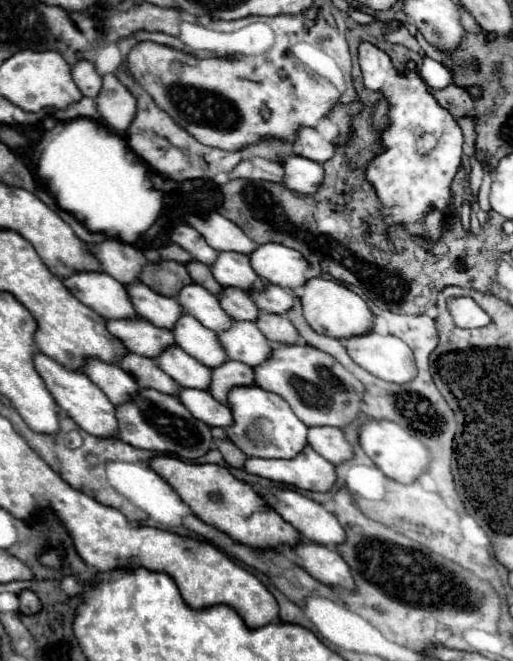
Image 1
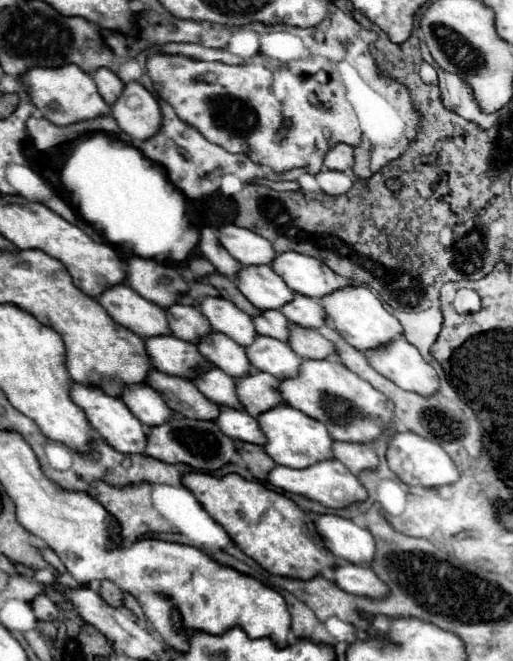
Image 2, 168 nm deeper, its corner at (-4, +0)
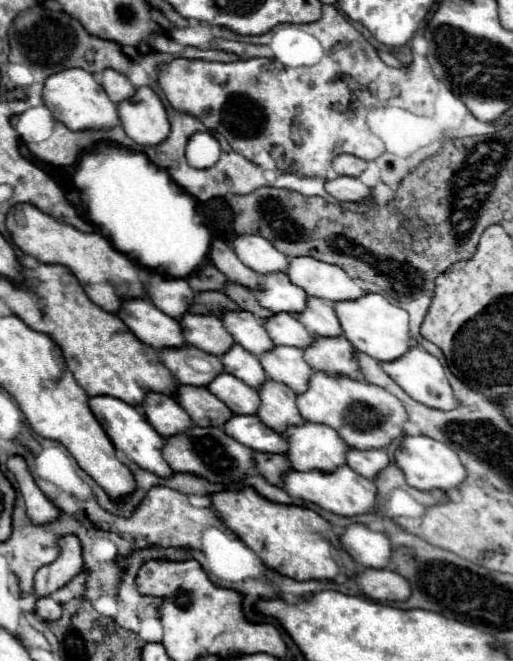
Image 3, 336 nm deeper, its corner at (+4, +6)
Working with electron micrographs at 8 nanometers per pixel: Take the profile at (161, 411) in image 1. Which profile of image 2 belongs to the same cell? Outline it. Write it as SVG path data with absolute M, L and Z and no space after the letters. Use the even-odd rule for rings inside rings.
M174 413L166 423L146 429L146 455L154 459L166 459L166 463L186 463L192 469L204 473L212 473L230 463L234 447L234 439L222 435L214 421L188 419L178 413Z

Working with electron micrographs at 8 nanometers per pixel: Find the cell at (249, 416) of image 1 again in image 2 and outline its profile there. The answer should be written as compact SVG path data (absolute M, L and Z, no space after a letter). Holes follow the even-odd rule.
M280 403L264 413L260 413L258 417L258 425L260 425L260 431L264 433L266 437L266 443L264 443L264 451L266 455L270 455L278 465L286 465L286 467L294 467L294 469L302 469L302 467L308 467L310 463L316 463L318 459L328 459L332 457L332 451L330 451L330 435L326 431L326 425L304 415L302 411L286 405L286 403Z

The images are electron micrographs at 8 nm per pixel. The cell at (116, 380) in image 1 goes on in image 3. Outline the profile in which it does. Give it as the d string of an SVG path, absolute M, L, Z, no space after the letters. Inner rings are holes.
M148 393L146 401L142 405L142 411L146 413L150 425L164 439L182 435L194 427L190 415L178 405L178 401L174 401L172 397L160 395L160 393Z

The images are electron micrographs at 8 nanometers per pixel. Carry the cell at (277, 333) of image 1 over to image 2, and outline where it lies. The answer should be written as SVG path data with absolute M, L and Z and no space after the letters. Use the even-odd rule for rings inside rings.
M290 323L288 331L290 331L288 345L300 357L304 357L304 359L326 359L326 355L334 355L334 345L328 339L324 339L316 329Z

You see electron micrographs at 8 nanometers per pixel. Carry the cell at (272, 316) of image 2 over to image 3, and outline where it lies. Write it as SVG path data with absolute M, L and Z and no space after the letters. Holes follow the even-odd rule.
M278 313L270 319L266 319L264 325L266 325L266 331L270 333L270 337L276 345L288 345L288 347L304 349L304 347L314 343L314 335L310 335L306 331L306 327L296 317L292 317L290 313Z

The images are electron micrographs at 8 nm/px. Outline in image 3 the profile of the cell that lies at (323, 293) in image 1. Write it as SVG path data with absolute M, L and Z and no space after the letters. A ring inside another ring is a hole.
M366 293L366 297L360 297L358 301L340 301L334 309L344 329L344 337L356 347L356 351L366 353L378 361L394 361L402 357L414 343L408 327L408 313L392 305L380 293Z

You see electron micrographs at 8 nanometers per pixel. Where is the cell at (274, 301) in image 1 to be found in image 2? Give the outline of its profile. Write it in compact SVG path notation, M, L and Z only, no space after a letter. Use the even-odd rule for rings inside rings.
M294 295L294 299L290 303L286 303L284 307L280 307L280 311L288 321L298 323L302 327L318 329L322 323L326 323L322 303L314 301L310 297L304 297L304 295Z

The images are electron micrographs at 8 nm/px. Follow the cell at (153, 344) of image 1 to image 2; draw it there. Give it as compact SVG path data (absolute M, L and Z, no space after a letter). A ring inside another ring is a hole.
M156 335L144 339L146 353L152 361L152 365L168 375L180 375L186 379L192 379L196 373L194 369L200 365L200 369L212 367L196 349L194 343L172 337L172 335Z

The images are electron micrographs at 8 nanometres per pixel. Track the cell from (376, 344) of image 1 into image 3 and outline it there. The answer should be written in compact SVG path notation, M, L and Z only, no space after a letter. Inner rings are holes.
M420 345L410 347L410 351L406 355L402 355L400 359L396 359L396 361L382 363L382 369L418 403L424 403L428 407L442 409L442 411L450 411L450 409L456 409L460 405L460 401L454 397L454 391L452 391L452 387L446 379L442 363L434 355L424 351Z

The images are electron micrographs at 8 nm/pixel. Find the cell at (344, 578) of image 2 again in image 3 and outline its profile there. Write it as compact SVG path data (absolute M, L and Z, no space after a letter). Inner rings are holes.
M362 569L354 581L374 601L406 601L412 595L410 583L390 569Z

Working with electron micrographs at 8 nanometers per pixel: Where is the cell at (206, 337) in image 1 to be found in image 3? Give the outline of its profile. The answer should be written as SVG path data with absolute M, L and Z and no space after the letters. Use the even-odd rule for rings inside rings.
M234 345L234 349L230 349L230 353L224 353L220 359L224 363L224 369L230 375L242 379L246 385L250 385L254 389L260 389L264 385L266 373L264 373L258 357L248 353L240 345Z

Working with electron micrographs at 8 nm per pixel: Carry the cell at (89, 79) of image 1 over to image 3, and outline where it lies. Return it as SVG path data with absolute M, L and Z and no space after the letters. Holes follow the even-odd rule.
M106 69L100 77L102 81L102 87L104 91L108 93L108 97L114 101L114 103L122 103L126 99L130 99L134 93L136 93L136 87L130 83L130 79L114 69Z

